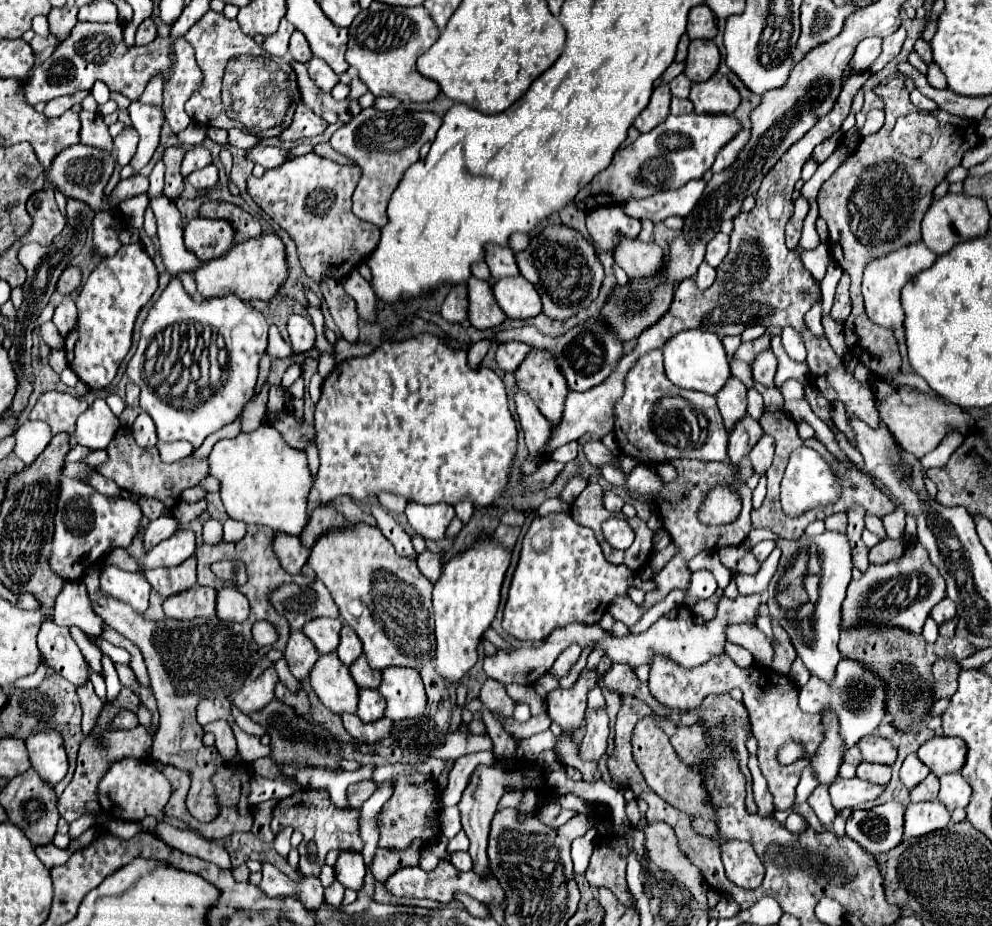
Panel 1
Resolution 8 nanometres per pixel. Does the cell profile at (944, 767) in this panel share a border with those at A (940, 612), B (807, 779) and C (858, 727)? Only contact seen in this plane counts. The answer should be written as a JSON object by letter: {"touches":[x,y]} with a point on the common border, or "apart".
{"A":"apart","B":"apart","C":"apart"}

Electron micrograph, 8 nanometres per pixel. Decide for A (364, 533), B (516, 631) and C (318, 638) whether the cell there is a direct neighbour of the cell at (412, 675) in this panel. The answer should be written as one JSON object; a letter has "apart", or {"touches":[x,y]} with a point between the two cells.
{"A":{"touches":[400,666]},"B":"apart","C":"apart"}

